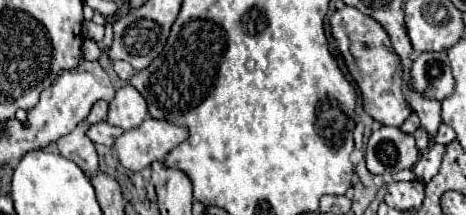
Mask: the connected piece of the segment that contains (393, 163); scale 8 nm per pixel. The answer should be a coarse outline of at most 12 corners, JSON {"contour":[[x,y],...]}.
{"contour":[[398,127],[370,135],[370,173],[396,173],[418,161],[412,135]]}

